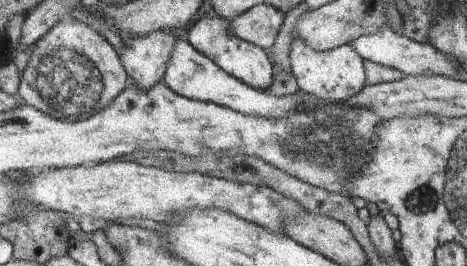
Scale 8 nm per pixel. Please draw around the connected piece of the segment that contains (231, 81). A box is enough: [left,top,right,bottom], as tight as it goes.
[164,38,309,121]

